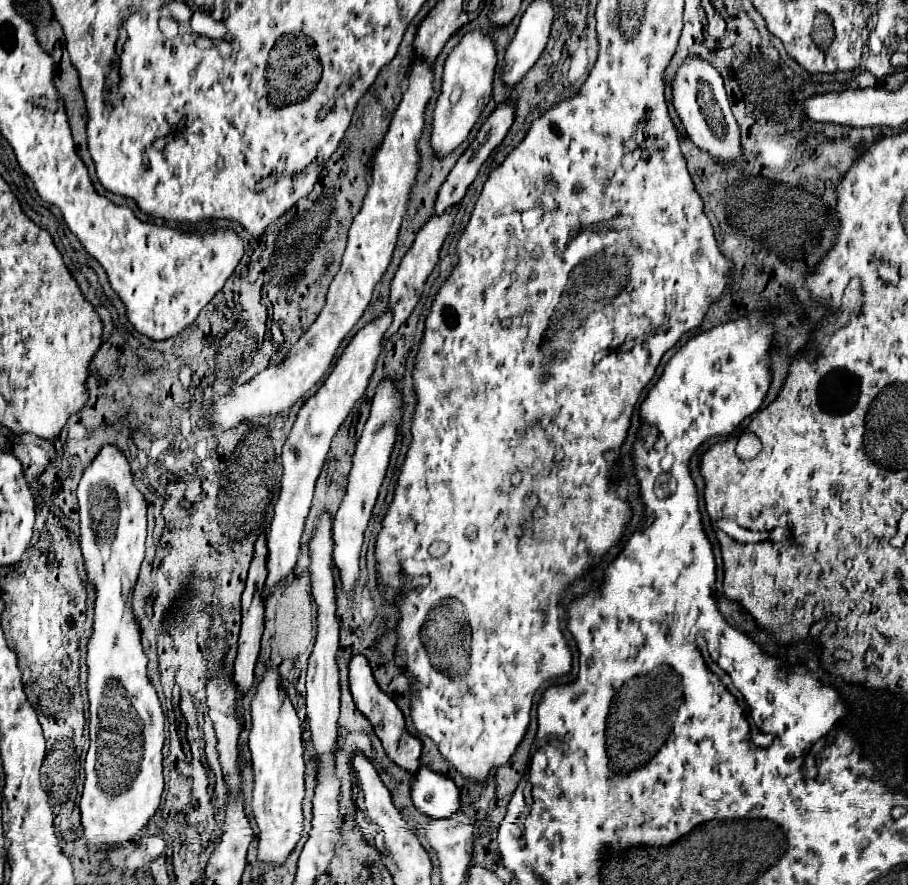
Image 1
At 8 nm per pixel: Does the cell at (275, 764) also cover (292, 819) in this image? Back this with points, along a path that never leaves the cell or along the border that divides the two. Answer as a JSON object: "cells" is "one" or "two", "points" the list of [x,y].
{"cells":"one","points":[[288,817]]}

